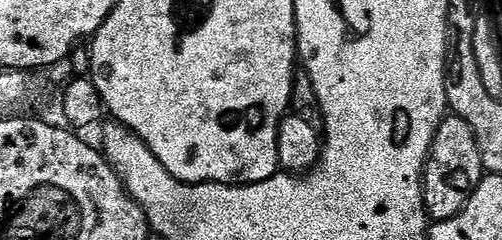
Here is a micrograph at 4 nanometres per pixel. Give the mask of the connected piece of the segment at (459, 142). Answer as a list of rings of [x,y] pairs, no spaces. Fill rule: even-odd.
[[[448,115],[444,117],[441,127],[431,144],[427,156],[427,166],[423,169],[423,206],[432,222],[453,219],[467,206],[469,199],[483,182],[485,170],[477,139],[465,119]]]

